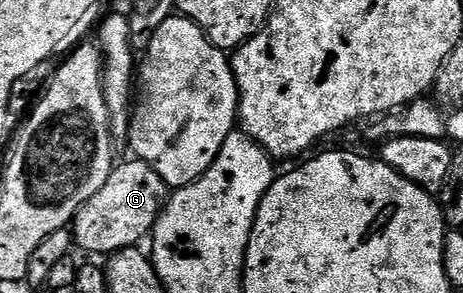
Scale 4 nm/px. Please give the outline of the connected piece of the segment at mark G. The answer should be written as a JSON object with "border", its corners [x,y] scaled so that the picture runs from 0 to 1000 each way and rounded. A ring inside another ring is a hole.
{"border":[[[279,539],[272,560],[255,556],[231,621],[222,621],[214,662],[205,662],[205,676],[166,720],[153,768],[164,843],[184,860],[212,860],[227,877],[270,846],[298,843],[307,829],[302,819],[328,795],[367,666],[365,631],[309,549]]]}

